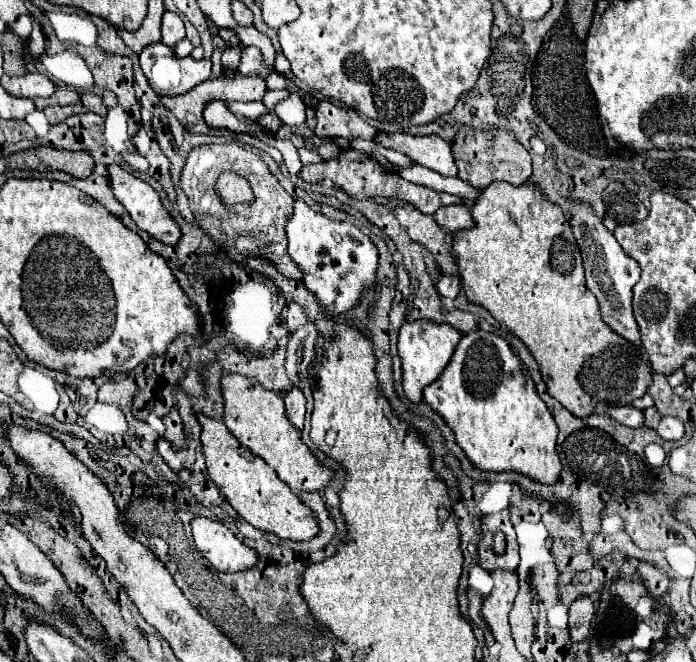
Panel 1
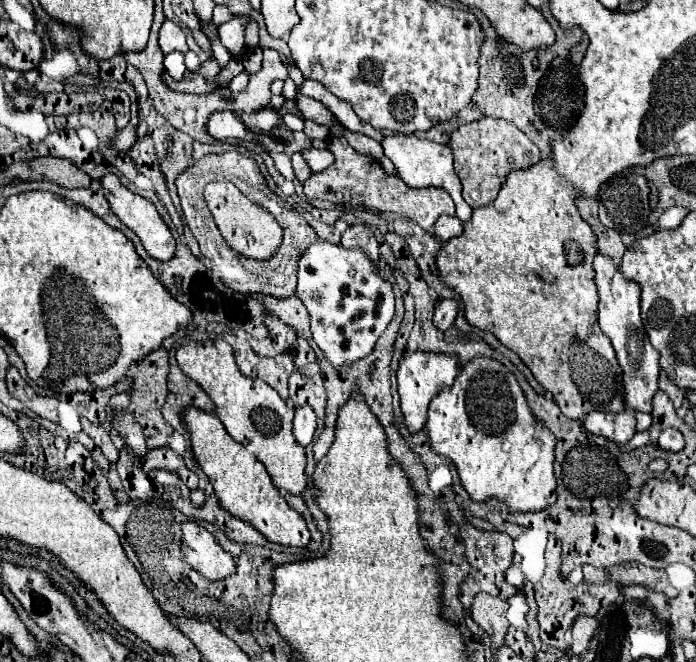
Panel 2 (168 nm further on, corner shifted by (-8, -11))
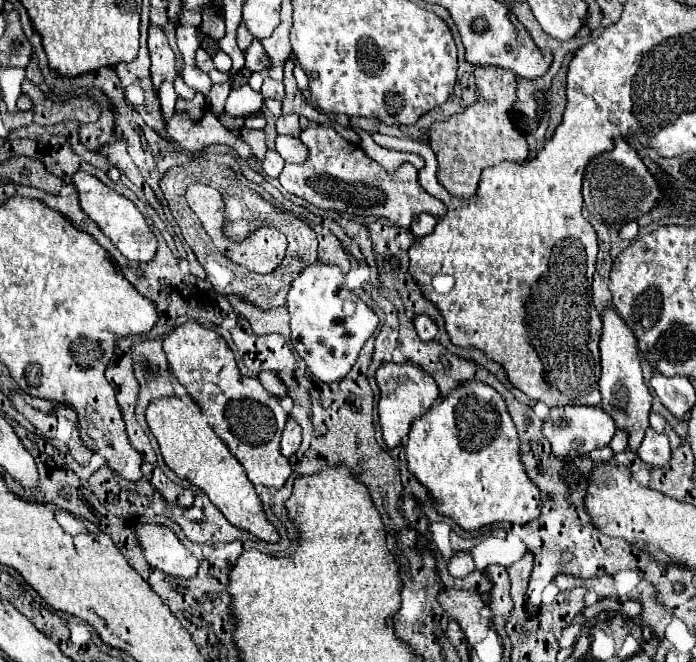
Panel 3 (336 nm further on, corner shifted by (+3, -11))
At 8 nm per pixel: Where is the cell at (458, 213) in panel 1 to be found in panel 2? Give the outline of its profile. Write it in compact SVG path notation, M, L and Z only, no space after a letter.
M440 216L434 224L434 236L442 242L460 236L460 232L462 232L462 222L456 216Z

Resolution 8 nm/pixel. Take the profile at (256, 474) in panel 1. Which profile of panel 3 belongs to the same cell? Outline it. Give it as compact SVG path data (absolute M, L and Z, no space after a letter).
M161 398L153 400L147 408L147 424L155 434L165 464L179 476L189 480L191 484L199 486L215 508L237 528L255 534L259 540L265 542L279 542L277 528L267 520L263 502L255 492L253 482L247 478L245 468L241 462L229 452L229 448L219 440L213 432L209 422L205 420L203 412L191 398Z

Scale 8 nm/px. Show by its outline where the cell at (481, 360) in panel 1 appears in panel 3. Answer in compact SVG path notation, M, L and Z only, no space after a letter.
M467 380L465 384L453 388L453 392L439 398L433 408L425 412L425 416L413 420L405 448L409 470L421 484L429 488L431 496L437 500L437 510L451 516L461 528L477 530L493 522L527 524L539 516L539 488L533 486L533 480L529 480L529 474L521 464L521 448L515 424L507 412L505 398L493 386L479 380Z

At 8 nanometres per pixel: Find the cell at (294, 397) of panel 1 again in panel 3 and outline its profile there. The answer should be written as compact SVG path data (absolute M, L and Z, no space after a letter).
M289 416L285 432L281 436L281 452L283 456L291 456L301 444L301 426L297 424L297 420L293 416Z

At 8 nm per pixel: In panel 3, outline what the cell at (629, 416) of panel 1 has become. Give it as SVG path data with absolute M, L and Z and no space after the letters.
M557 406L551 408L549 418L543 424L543 434L545 438L551 442L553 454L565 458L573 458L573 456L583 456L589 454L591 450L603 448L611 442L611 438L615 436L617 426L613 424L613 420L609 420L609 414L603 412L601 408L595 406Z

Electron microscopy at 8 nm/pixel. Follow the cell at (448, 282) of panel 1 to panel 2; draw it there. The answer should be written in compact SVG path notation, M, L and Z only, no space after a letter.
M440 300L440 304L436 304L436 310L434 310L434 326L438 330L448 330L452 324L454 324L454 318L456 318L456 312L458 312L458 304L456 300Z

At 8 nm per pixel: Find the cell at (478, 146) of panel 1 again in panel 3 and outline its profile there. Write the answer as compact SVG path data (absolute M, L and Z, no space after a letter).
M479 66L475 70L475 84L483 100L479 100L473 108L467 108L465 112L449 118L447 122L437 122L431 126L429 146L433 146L433 152L437 156L439 168L437 168L437 180L439 184L457 198L467 200L475 194L479 188L479 178L483 168L513 160L523 162L529 154L525 136L513 122L513 100L515 100L515 74L511 70L503 68L483 68Z

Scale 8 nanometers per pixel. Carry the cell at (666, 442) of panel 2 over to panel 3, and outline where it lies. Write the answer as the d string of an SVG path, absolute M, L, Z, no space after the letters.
M649 426L647 428L647 434L645 434L645 440L641 442L637 454L641 456L643 462L647 462L651 466L663 466L663 464L667 464L667 460L671 458L671 450L669 450L667 436L655 432Z

